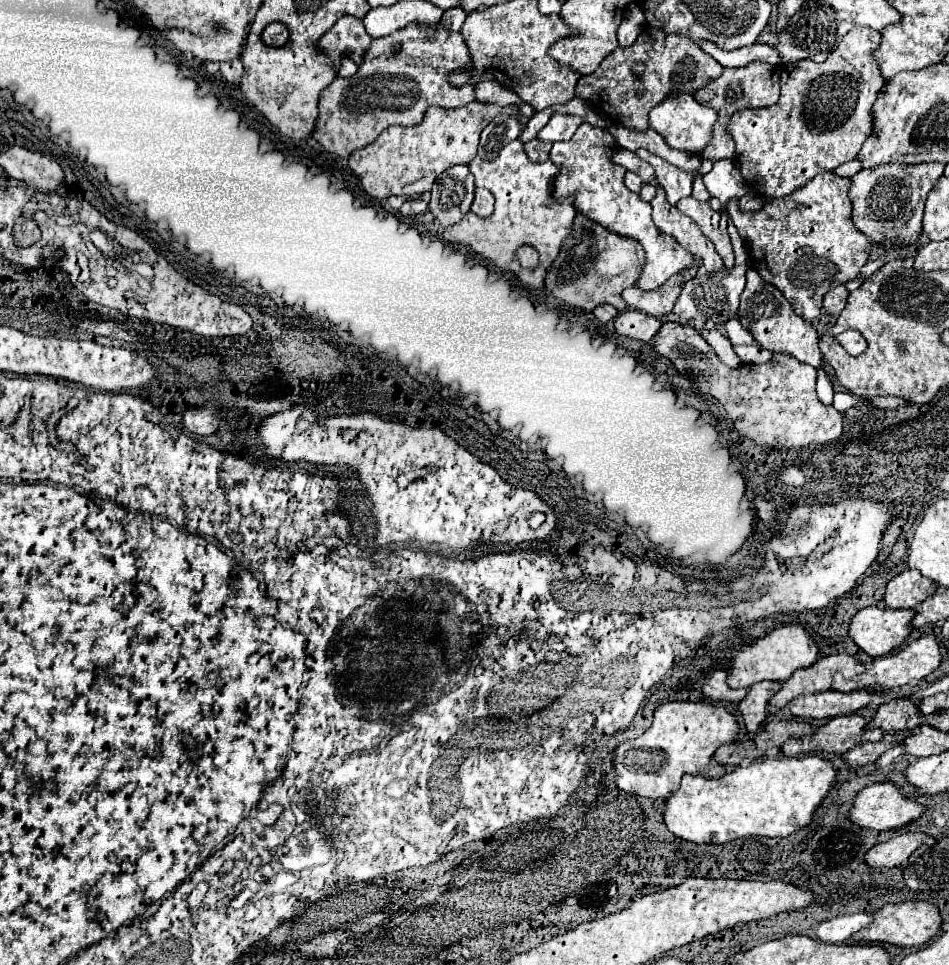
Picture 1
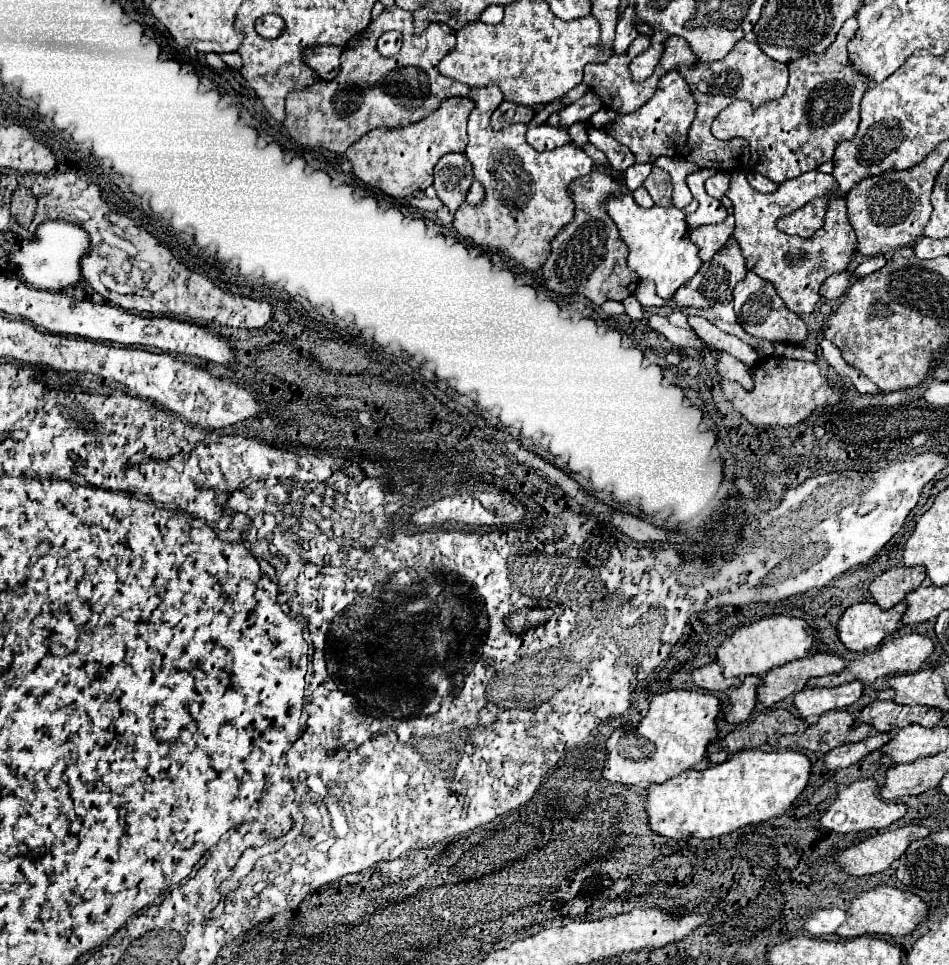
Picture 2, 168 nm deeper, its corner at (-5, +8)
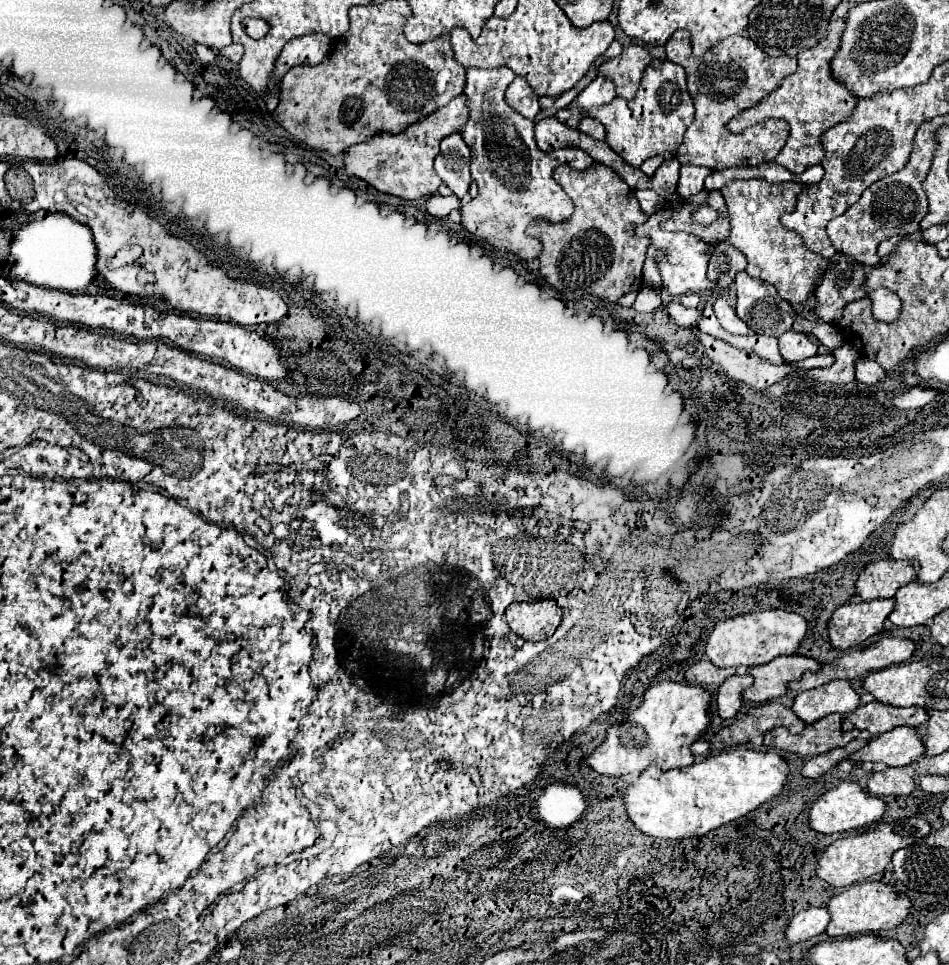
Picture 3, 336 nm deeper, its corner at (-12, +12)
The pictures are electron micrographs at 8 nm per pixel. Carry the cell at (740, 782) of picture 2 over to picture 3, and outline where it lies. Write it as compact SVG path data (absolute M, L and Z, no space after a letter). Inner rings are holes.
M737 746L723 750L721 754L707 756L697 764L667 772L657 766L649 766L623 790L623 802L629 820L647 836L673 840L697 838L727 822L743 818L765 802L771 802L781 794L787 772L787 762L775 752L755 752L745 746Z

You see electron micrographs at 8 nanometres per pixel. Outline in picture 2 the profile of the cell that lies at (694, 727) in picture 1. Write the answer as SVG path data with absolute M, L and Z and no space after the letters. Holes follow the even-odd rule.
M670 690L654 696L648 714L636 726L618 728L608 738L604 778L610 782L648 788L652 782L662 784L682 770L706 770L710 766L706 748L718 738L718 714L718 698L706 692Z

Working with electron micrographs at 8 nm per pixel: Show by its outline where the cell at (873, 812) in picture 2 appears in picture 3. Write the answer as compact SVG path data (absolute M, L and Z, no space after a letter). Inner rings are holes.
M841 782L837 788L827 790L819 796L809 810L809 828L819 834L833 834L833 832L847 832L855 828L863 828L865 824L881 820L885 814L885 802L877 796L865 792L857 782Z

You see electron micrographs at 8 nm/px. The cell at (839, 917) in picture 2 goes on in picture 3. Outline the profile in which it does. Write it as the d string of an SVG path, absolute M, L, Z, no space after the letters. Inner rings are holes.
M807 908L801 910L799 914L795 914L787 928L785 928L785 944L793 946L799 942L805 942L821 932L825 932L827 924L829 924L829 912L827 908Z

